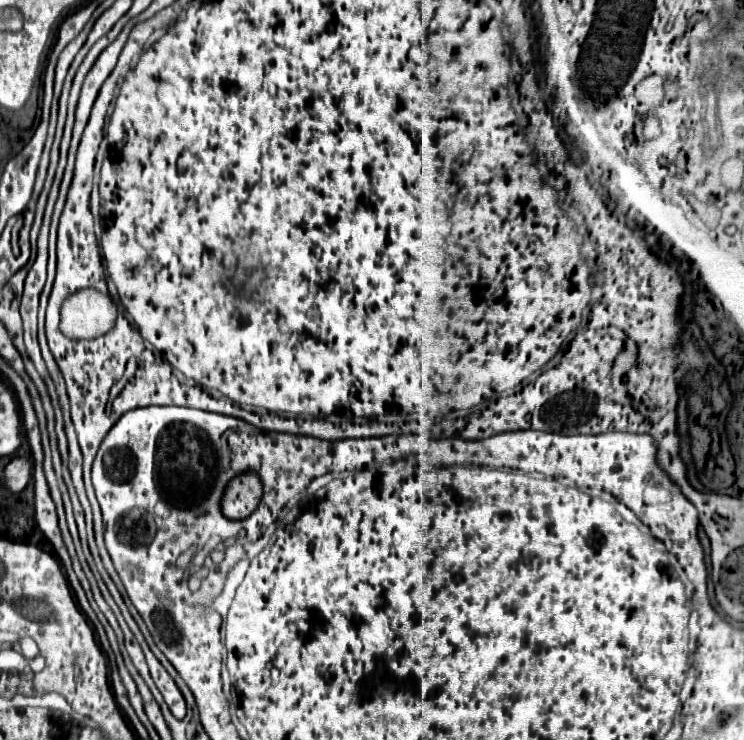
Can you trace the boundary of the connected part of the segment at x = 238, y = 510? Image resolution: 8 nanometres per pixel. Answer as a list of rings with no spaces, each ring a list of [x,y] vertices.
[[[242,472],[228,482],[220,500],[220,508],[228,520],[244,520],[258,508],[260,498],[262,498],[260,476],[256,476],[256,472],[248,474]]]

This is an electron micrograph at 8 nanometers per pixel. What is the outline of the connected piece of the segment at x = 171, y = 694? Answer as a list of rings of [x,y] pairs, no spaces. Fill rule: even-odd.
[[[142,646],[142,650],[144,650],[144,654],[146,654],[146,662],[148,662],[148,666],[150,666],[150,674],[152,674],[154,682],[156,682],[158,690],[162,692],[162,696],[164,696],[164,700],[166,700],[170,712],[172,712],[178,720],[182,720],[182,718],[186,716],[186,702],[184,702],[182,692],[178,690],[176,682],[174,682],[172,676],[166,672],[166,668],[158,662],[158,658],[150,652],[150,648],[148,648],[148,646]]]

